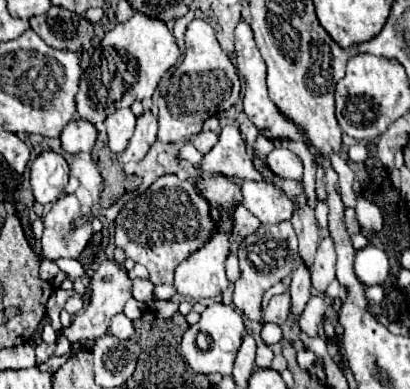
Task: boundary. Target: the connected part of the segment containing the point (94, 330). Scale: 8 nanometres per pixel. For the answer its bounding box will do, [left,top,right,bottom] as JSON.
[55,261,131,341]

